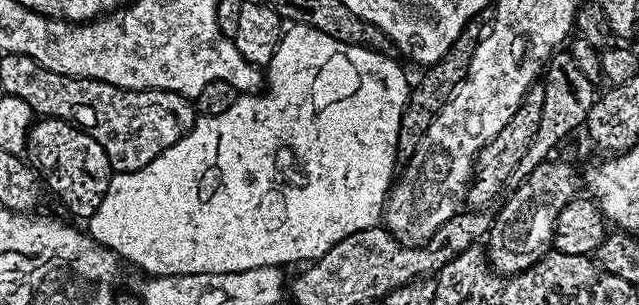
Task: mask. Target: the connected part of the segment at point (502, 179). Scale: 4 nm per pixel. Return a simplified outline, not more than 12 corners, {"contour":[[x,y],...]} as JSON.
{"contour":[[544,83],[473,163],[470,209],[496,205],[538,133]]}

